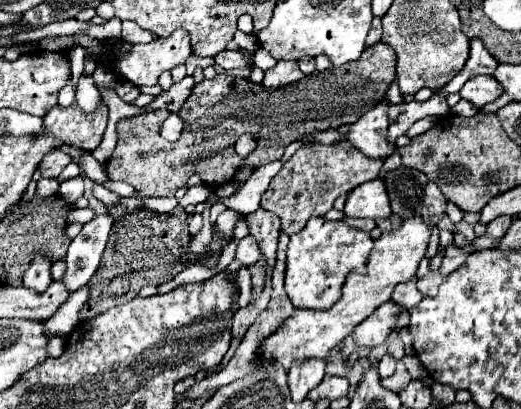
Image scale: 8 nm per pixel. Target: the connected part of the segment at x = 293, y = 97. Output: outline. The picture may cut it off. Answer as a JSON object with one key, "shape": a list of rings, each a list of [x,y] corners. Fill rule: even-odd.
{"shape":[[[383,42],[367,48],[361,60],[309,74],[303,80],[277,90],[263,88],[261,84],[239,76],[217,74],[213,80],[195,84],[191,96],[177,112],[185,122],[181,140],[167,142],[159,134],[169,110],[123,118],[117,122],[117,148],[113,150],[111,162],[105,166],[109,178],[131,184],[145,198],[175,196],[175,192],[185,186],[193,174],[199,174],[209,186],[221,186],[223,182],[229,182],[241,166],[259,168],[273,160],[281,160],[285,152],[283,146],[289,146],[307,134],[353,124],[359,116],[363,116],[363,112],[367,112],[367,108],[373,108],[379,100],[387,98],[387,90],[393,80],[395,50]],[[243,132],[259,136],[257,150],[245,160],[237,156],[233,148],[237,136]]]}

